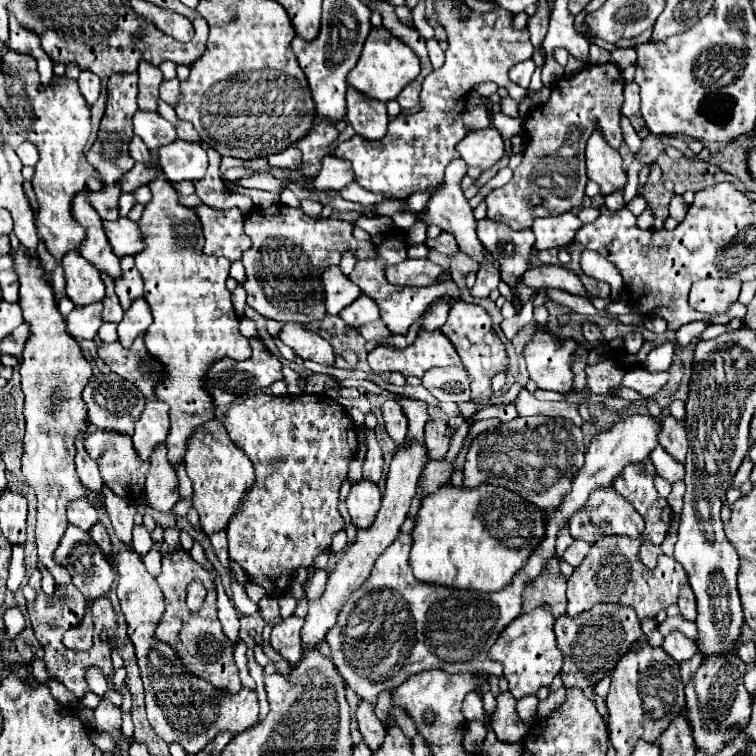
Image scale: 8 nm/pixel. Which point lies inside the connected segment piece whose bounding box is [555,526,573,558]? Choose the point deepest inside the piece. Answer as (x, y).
(564, 538)

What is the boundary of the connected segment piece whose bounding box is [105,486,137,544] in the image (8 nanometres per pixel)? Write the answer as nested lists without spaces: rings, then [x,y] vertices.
[[[105,486],[105,506],[109,510],[109,518],[113,524],[113,530],[117,538],[123,544],[131,544],[131,530],[133,530],[133,518],[137,514],[137,508],[131,500],[117,498],[107,486]]]

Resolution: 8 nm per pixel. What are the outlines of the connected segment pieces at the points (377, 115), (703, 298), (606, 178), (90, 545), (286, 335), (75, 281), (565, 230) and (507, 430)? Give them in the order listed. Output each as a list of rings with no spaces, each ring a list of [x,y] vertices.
[[[347,90],[347,120],[361,138],[377,142],[387,134],[389,114],[381,102],[369,102],[369,98]]]
[[[717,278],[717,280],[699,280],[692,284],[689,304],[698,312],[705,314],[723,314],[738,301],[741,280],[739,278]]]
[[[593,134],[587,142],[587,176],[601,188],[601,196],[619,192],[627,184],[627,174],[621,166],[621,156],[611,146],[605,146],[601,134]]]
[[[69,526],[67,532],[65,532],[65,536],[61,538],[61,544],[59,544],[59,548],[57,548],[55,558],[71,572],[73,584],[81,590],[81,594],[83,594],[85,600],[87,600],[87,608],[91,606],[93,600],[109,594],[111,584],[113,584],[113,580],[115,580],[115,570],[113,570],[113,566],[109,564],[109,560],[105,558],[105,554],[101,554],[101,552],[97,550],[97,544],[91,540],[89,534],[85,534],[83,530],[77,530],[75,526]]]
[[[287,322],[283,326],[279,338],[283,344],[293,348],[295,354],[299,354],[303,360],[313,360],[313,362],[319,362],[325,366],[335,364],[333,346],[327,340],[323,340],[319,334],[305,330],[297,322]]]
[[[69,252],[61,260],[61,266],[65,270],[67,278],[67,296],[73,300],[73,304],[89,304],[99,302],[105,296],[105,284],[101,280],[99,270],[87,262],[79,252]]]
[[[565,212],[565,214],[559,214],[559,216],[537,218],[533,222],[533,232],[537,236],[535,250],[569,246],[579,228],[581,228],[581,220],[573,212]]]
[[[513,404],[487,406],[475,414],[477,420],[503,418],[505,424],[485,430],[471,442],[463,466],[463,486],[477,488],[483,482],[503,486],[507,490],[521,494],[525,500],[541,506],[543,510],[555,508],[565,498],[565,494],[569,494],[573,474],[577,474],[577,470],[583,466],[585,446],[581,428],[577,428],[575,424],[571,424],[561,416],[555,418],[549,416],[517,418],[517,416],[519,414]]]

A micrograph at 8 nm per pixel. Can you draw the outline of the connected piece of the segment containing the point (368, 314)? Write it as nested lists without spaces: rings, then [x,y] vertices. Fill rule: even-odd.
[[[361,296],[357,298],[357,302],[353,302],[353,306],[347,306],[345,310],[341,310],[341,320],[345,322],[347,328],[359,328],[367,322],[379,320],[379,310],[375,306],[375,302],[369,296]]]

